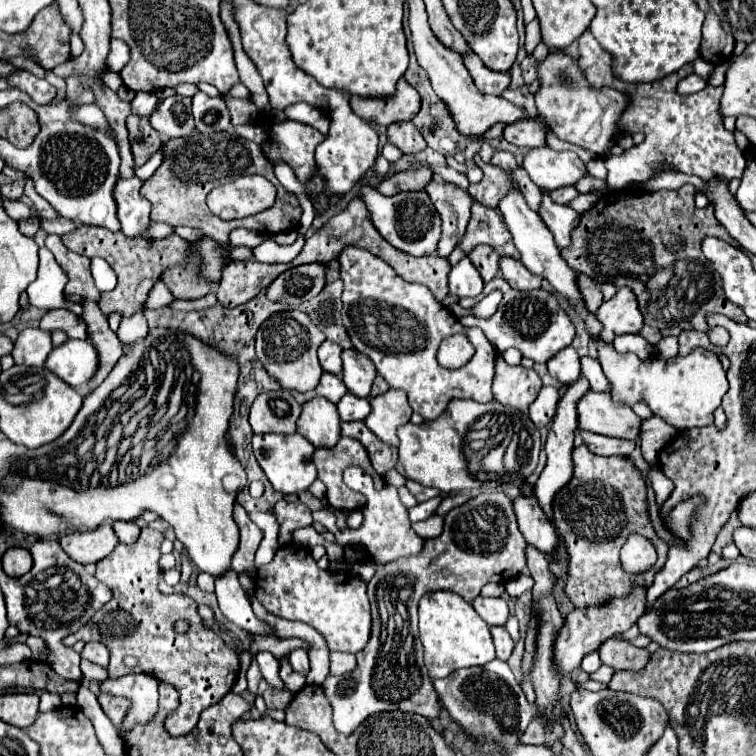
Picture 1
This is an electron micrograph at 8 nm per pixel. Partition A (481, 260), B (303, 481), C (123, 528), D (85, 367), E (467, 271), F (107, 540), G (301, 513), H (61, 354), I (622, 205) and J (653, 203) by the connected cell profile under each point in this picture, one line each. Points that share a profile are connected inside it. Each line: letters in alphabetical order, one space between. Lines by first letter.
A
B
C
D H
E
F
G
I J

